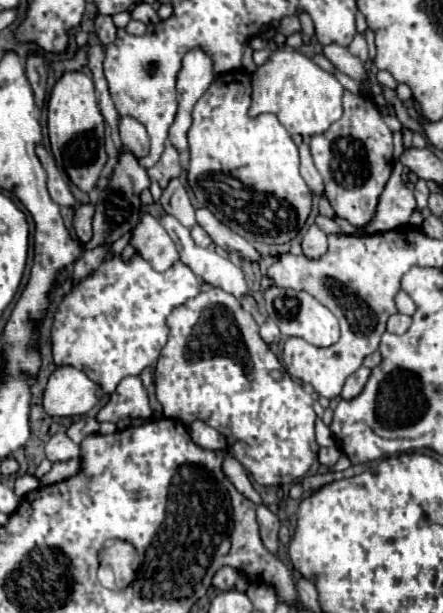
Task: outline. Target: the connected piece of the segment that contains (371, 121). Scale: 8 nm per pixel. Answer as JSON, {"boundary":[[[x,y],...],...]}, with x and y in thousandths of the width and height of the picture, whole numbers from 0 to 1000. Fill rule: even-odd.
{"boundary":[[[779,148],[770,194],[743,214],[702,223],[702,253],[729,289],[734,321],[756,341],[756,351],[806,370],[833,364],[887,272],[887,217],[842,175],[842,165],[824,155]]]}

